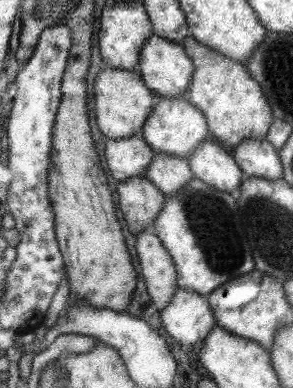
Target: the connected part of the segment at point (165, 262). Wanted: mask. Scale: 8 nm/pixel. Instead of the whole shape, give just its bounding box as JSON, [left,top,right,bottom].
[135,230,178,311]

